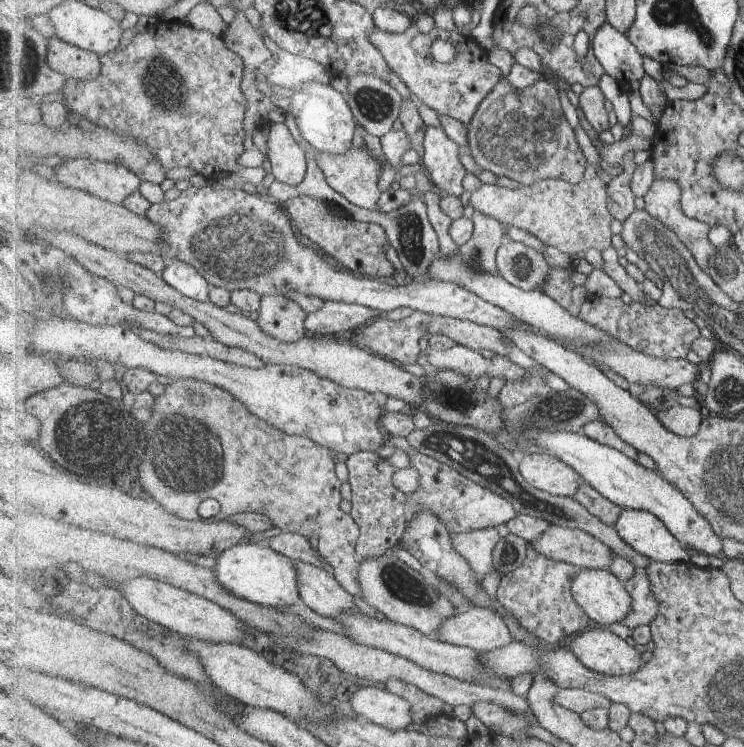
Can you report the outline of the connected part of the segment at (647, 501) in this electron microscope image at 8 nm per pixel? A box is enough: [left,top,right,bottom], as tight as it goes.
[534,430,724,558]

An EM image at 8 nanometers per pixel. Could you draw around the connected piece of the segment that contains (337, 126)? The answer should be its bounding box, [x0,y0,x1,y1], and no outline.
[287,80,358,154]

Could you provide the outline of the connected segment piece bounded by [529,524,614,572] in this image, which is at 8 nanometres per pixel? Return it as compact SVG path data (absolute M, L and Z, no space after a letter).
M552 524L543 536L529 545L547 558L571 563L582 569L605 569L611 572L613 566L614 551L607 546L607 542L581 529Z

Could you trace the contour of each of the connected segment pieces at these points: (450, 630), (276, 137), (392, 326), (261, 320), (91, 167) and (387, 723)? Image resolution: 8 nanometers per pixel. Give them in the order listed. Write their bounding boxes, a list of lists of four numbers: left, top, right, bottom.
[[439,605,514,653],[268,123,308,187],[352,311,435,365],[256,295,307,343],[57,160,144,205],[349,688,413,730]]

